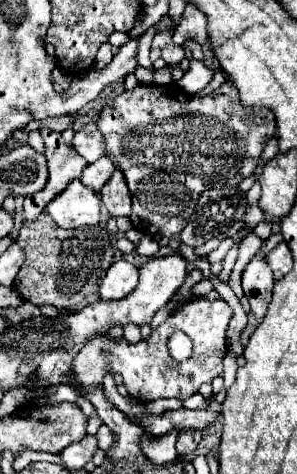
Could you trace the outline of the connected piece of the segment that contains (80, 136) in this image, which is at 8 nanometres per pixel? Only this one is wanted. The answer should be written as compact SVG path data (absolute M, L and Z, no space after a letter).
M93 121L77 129L71 145L81 157L87 159L87 163L95 163L105 155L105 139Z

